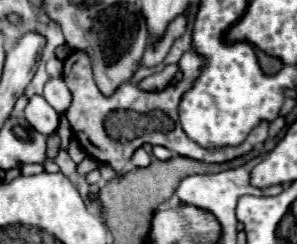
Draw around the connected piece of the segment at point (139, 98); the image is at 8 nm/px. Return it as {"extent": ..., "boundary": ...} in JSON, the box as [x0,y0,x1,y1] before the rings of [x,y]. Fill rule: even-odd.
{"extent":[62,50,268,172],"boundary":[[[82,50],[72,52],[70,58],[64,60],[64,74],[62,74],[62,78],[64,78],[64,82],[72,94],[72,104],[66,110],[66,118],[72,126],[76,140],[86,150],[86,154],[98,162],[110,164],[116,172],[120,172],[126,166],[126,162],[132,158],[134,150],[140,148],[142,144],[148,144],[148,142],[160,144],[160,146],[164,146],[164,148],[168,148],[180,156],[192,158],[192,160],[200,160],[200,162],[208,162],[208,164],[222,164],[222,162],[230,162],[238,156],[244,156],[256,144],[266,140],[268,122],[262,122],[260,126],[256,126],[240,146],[228,146],[228,148],[220,148],[220,150],[210,152],[210,150],[200,148],[196,142],[192,142],[180,126],[178,104],[180,104],[184,90],[188,90],[192,86],[194,78],[198,76],[200,68],[204,66],[204,60],[194,52],[184,52],[178,66],[184,72],[184,78],[180,82],[170,82],[164,90],[144,92],[134,84],[124,84],[116,90],[114,96],[106,98],[106,96],[102,96],[102,92],[98,90],[98,86],[92,78],[92,66],[90,66],[88,54]],[[136,110],[142,110],[142,112],[136,112]],[[146,134],[150,134],[150,136],[146,136]]]}

